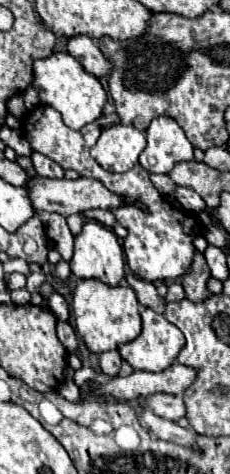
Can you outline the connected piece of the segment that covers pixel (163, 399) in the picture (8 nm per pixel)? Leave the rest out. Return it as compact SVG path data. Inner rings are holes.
M153 394L151 398L147 398L147 408L151 408L157 416L173 422L177 422L187 414L183 398L175 394Z

